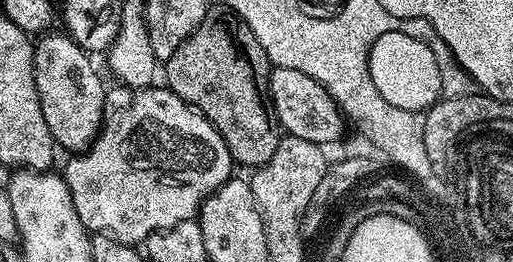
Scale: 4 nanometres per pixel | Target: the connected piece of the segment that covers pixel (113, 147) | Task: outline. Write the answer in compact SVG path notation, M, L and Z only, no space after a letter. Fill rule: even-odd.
M121 84L111 85L107 89L106 99L104 100L102 129L99 130L94 143L87 150L75 153L73 156L67 158L70 159L66 162L64 177L66 179L66 187L72 198L72 204L76 208L76 216L80 216L80 224L84 224L84 228L90 231L91 235L103 234L104 236L112 236L112 240L120 240L120 244L128 244L129 246L138 246L145 243L146 237L157 230L163 230L181 222L195 221L199 210L202 209L204 199L212 191L219 190L236 170L236 163L230 154L228 144L224 144L224 140L220 136L218 129L198 110L189 106L184 100L180 100L180 96L176 96L176 92L172 92L162 84L145 86L143 90L134 90L131 86Z

